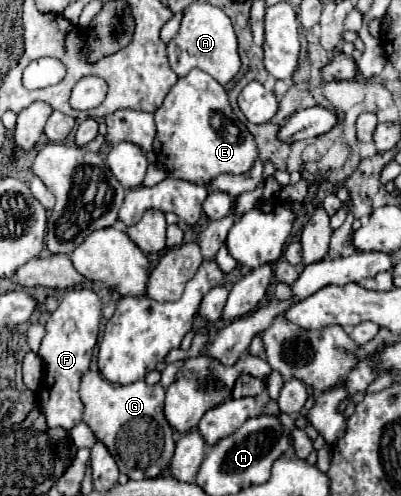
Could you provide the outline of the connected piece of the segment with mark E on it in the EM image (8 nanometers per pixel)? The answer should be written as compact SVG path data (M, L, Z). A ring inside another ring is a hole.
M192 69L186 77L180 77L170 89L164 103L156 111L156 129L156 163L160 163L170 177L196 185L204 185L220 173L246 173L258 155L256 141L236 119L224 87L200 69ZM212 115L220 115L220 129L212 127Z

